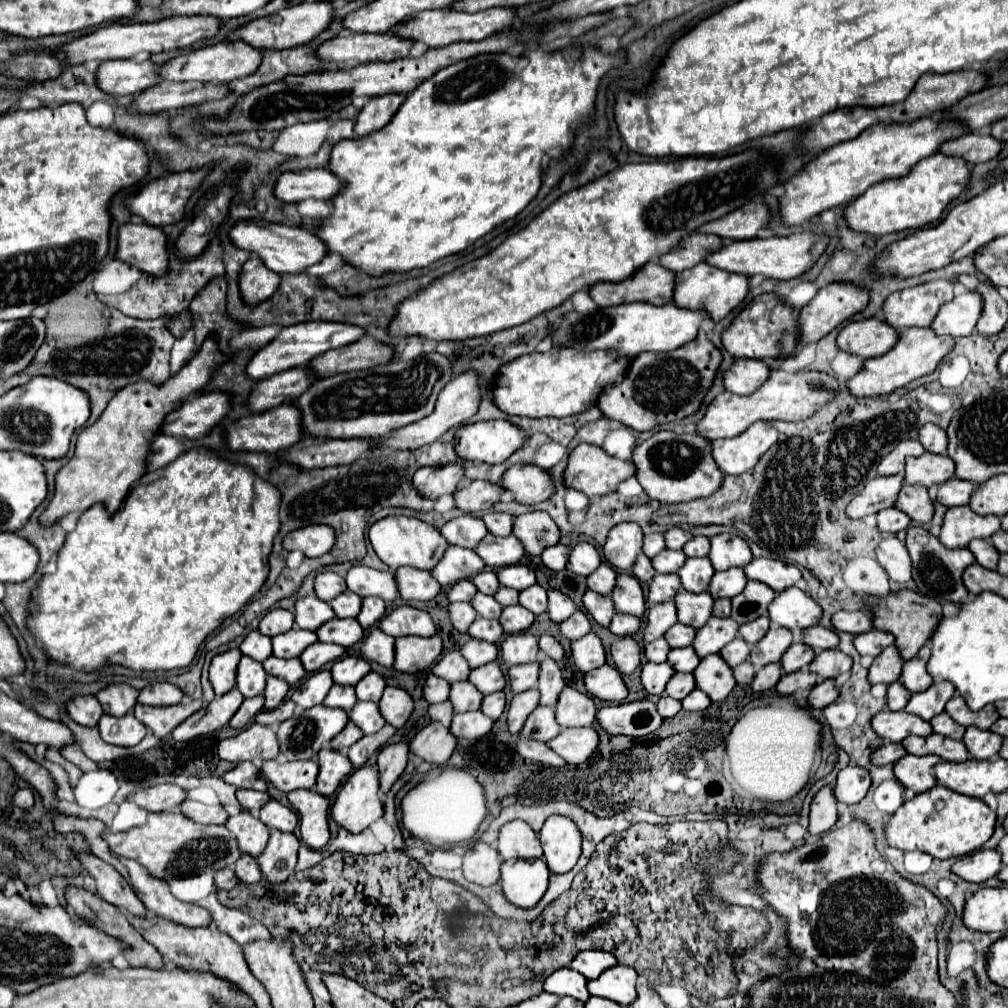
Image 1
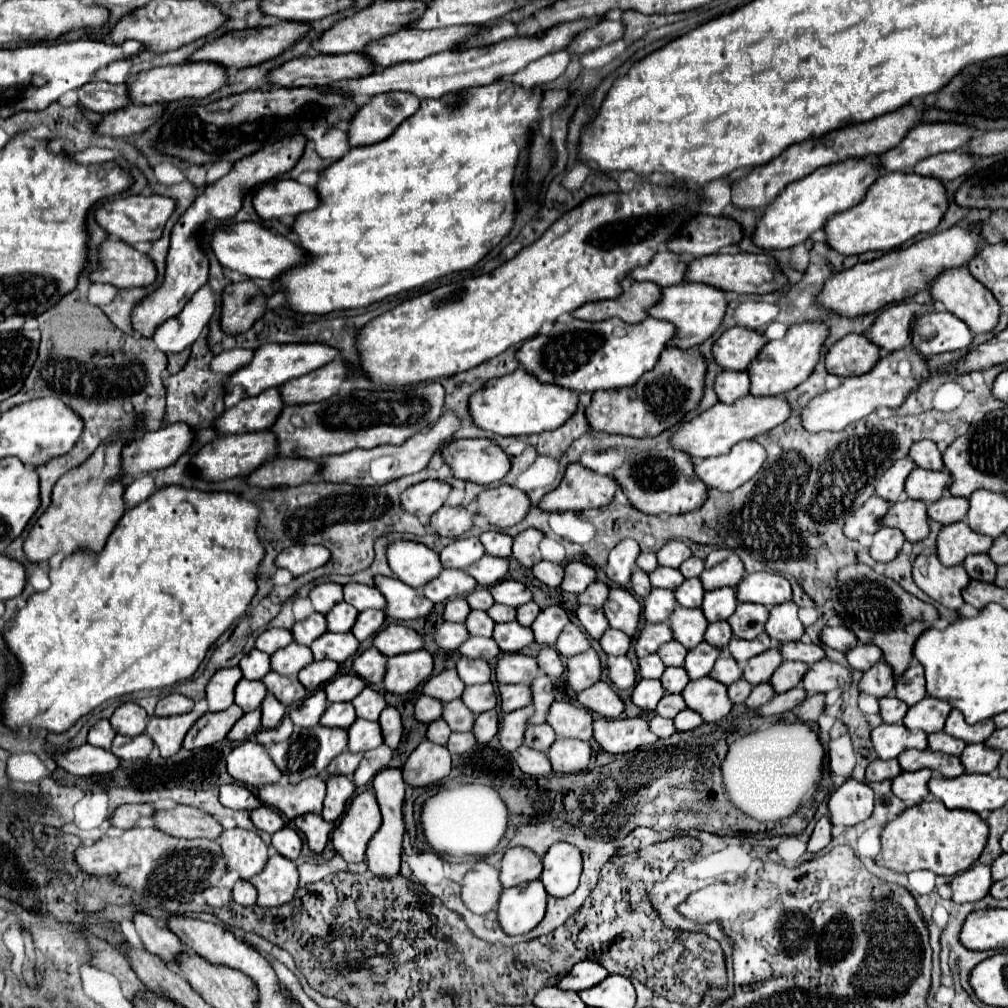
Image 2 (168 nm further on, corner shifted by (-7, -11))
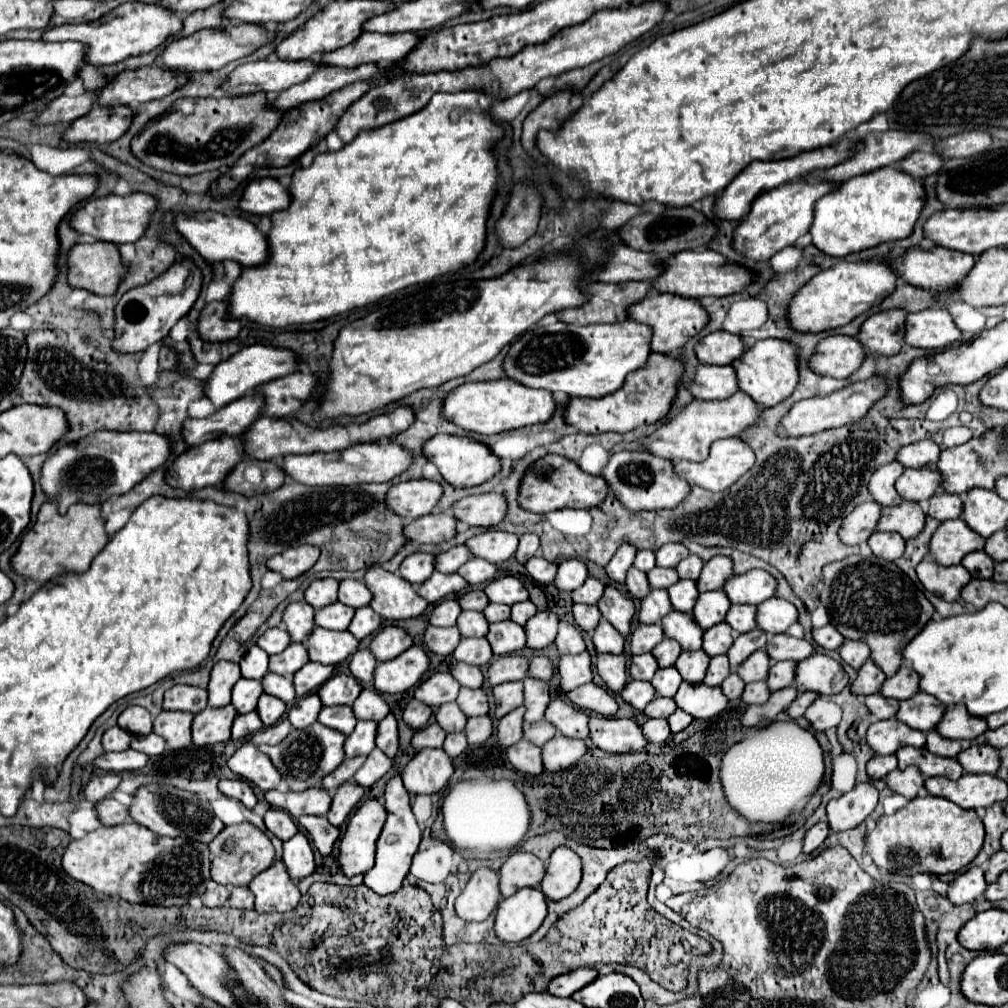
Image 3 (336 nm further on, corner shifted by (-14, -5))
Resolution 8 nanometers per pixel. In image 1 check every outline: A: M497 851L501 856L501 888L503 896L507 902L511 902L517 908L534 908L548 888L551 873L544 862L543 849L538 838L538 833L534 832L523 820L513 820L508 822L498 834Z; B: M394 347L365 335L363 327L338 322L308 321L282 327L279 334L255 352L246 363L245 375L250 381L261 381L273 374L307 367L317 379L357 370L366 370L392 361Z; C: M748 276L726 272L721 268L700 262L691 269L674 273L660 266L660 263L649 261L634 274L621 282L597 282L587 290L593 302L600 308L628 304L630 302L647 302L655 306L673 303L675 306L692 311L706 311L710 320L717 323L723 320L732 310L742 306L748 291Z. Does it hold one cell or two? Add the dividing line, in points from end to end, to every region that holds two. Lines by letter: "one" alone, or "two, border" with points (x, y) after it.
A: two, border (541, 859), (518, 858), (503, 861)
B: two, border (364, 335), (341, 347), (326, 349), (316, 355), (305, 366)
C: two, border (676, 273), (673, 276), (671, 302)

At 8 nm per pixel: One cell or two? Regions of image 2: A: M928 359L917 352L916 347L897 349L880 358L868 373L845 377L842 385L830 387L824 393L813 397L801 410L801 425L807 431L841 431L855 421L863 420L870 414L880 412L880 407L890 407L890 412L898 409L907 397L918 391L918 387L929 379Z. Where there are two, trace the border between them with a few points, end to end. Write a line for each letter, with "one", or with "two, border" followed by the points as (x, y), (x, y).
A: one

